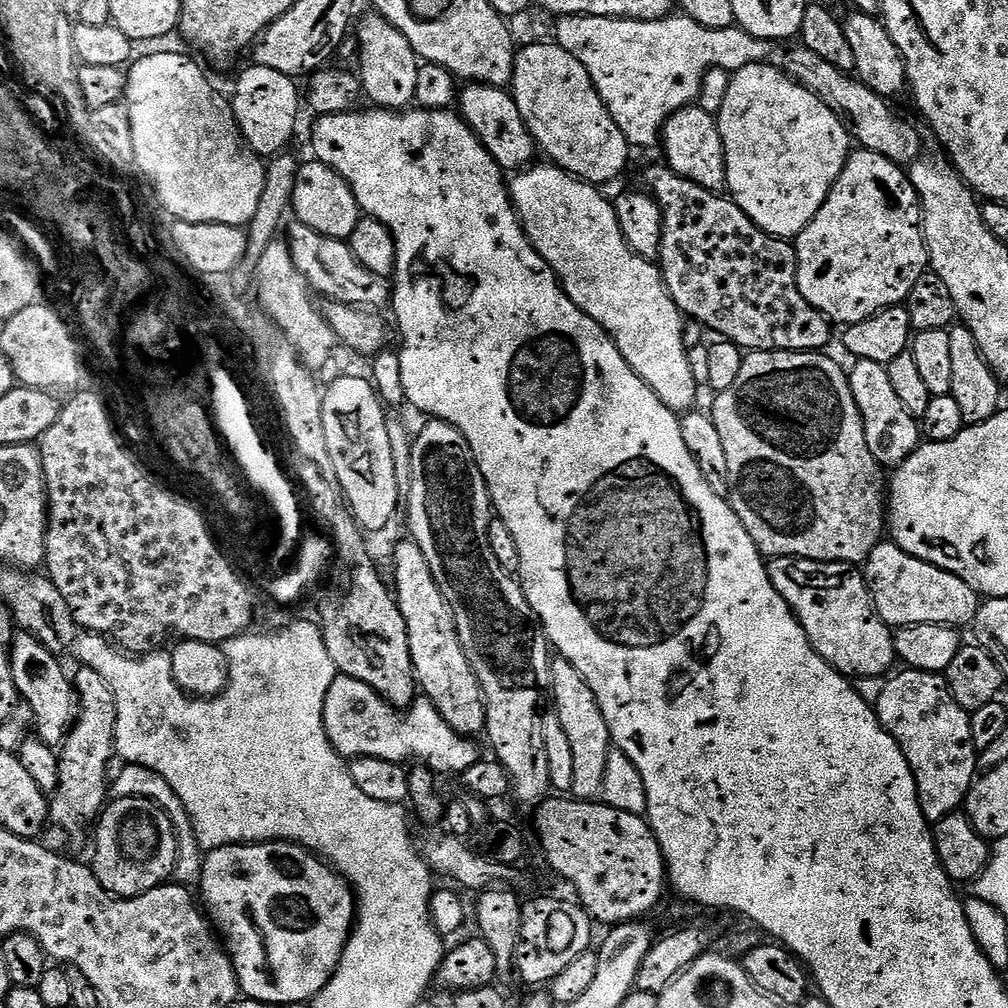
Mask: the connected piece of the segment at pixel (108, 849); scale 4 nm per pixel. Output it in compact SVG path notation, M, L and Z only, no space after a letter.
M117 796L111 802L105 803L103 812L100 813L94 824L94 836L96 832L96 857L90 860L92 873L98 878L98 882L112 896L118 896L129 900L135 896L146 894L152 888L159 888L161 884L171 881L176 871L176 851L178 850L178 842L176 841L176 826L172 823L171 818L165 814L164 809L159 806L153 806L151 803L145 802L143 799L135 796Z

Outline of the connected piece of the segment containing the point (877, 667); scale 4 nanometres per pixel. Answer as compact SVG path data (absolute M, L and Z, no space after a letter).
M773 556L767 566L774 590L790 606L814 650L834 670L849 678L887 677L893 671L892 664L897 663L896 638L893 629L876 612L868 582L859 567L797 556Z

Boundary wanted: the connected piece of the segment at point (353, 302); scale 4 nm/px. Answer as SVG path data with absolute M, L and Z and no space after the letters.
M293 219L288 228L286 239L288 249L294 258L294 266L306 278L309 288L313 293L320 292L325 301L335 304L349 304L355 308L369 310L384 310L389 307L392 298L393 285L385 277L371 272L350 250L347 240L330 238L326 234L318 234L301 220Z

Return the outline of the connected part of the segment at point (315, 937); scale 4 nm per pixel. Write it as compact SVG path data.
M278 840L267 844L227 844L224 848L216 848L207 853L204 858L204 867L200 869L200 882L198 891L204 895L203 907L206 916L214 925L223 947L232 960L236 971L236 977L240 983L241 993L247 999L257 1000L266 1006L272 1004L304 1004L315 1001L316 995L330 982L330 978L336 973L338 962L344 953L344 947L356 922L356 897L351 884L335 871L331 864L325 862L315 852L309 852L300 844L294 844L286 840Z

